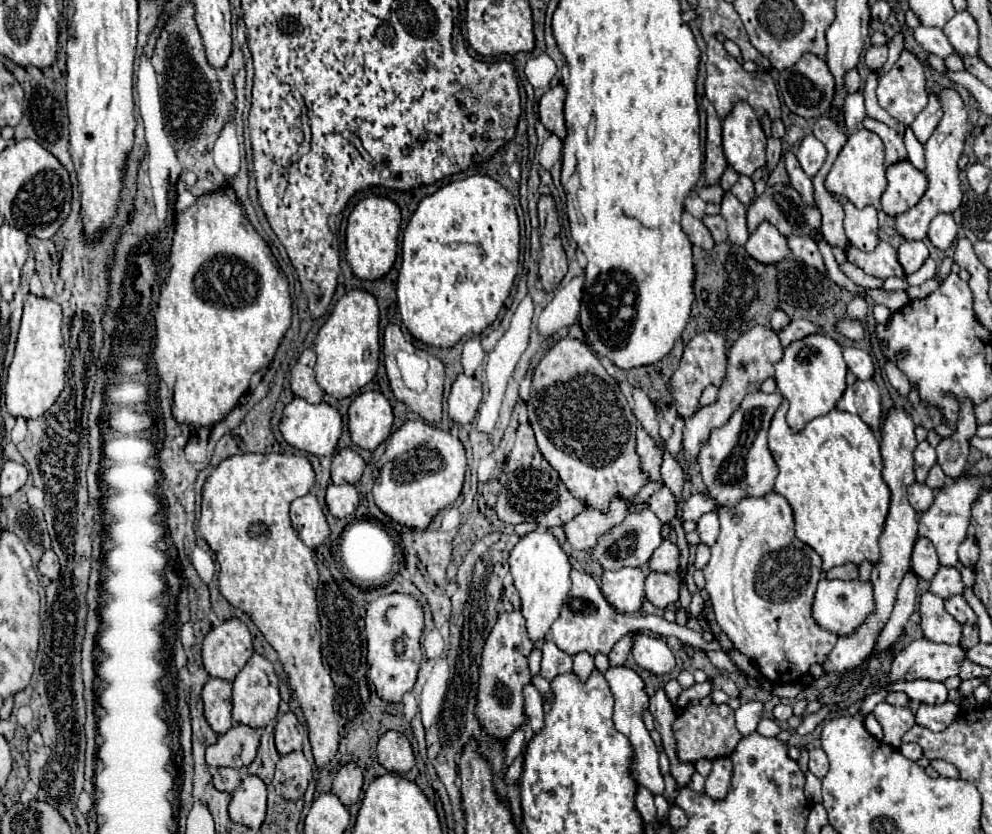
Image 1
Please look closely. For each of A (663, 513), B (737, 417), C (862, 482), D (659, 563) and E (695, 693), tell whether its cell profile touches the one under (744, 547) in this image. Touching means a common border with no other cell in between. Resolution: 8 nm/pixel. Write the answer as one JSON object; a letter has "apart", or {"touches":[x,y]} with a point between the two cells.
{"A":"apart","B":{"touches":[743,499]},"C":{"touches":[796,534]},"D":"apart","E":"apart"}

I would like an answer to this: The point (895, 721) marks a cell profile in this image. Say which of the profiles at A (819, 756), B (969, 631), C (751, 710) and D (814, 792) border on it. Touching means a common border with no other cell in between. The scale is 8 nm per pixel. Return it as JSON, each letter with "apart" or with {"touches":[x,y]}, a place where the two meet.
{"A":"apart","B":"apart","C":"apart","D":"apart"}

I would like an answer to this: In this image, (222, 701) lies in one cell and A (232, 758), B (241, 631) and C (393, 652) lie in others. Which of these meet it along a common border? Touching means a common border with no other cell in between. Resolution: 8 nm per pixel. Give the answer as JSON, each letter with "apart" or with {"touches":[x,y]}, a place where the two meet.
{"A":{"touches":[226,731]},"B":{"touches":[221,678]},"C":"apart"}

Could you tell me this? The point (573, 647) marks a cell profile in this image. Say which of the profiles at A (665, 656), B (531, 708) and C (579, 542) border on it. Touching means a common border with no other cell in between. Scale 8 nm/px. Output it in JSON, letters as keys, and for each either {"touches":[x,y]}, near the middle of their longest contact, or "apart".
{"A":{"touches":[646,632]},"B":"apart","C":"apart"}

